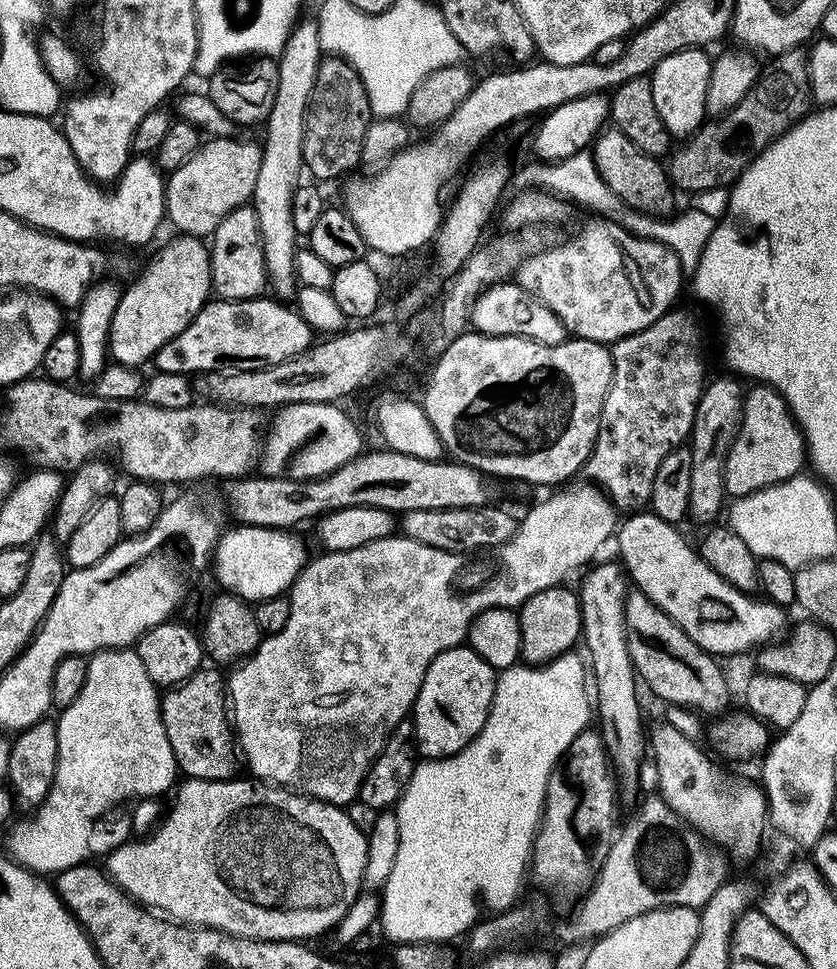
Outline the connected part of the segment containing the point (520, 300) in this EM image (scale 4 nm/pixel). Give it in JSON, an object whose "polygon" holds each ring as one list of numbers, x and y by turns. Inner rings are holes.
{"polygon":[[496,282,485,288,473,302,470,324,481,336,522,337,538,341,540,345,561,344,566,338,566,331,557,315,514,282]]}

